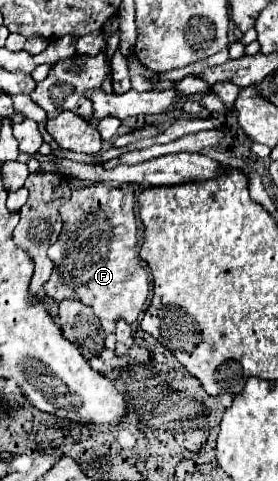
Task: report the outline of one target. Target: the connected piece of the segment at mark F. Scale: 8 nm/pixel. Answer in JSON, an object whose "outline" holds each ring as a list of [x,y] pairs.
{"outline":[[[87,186],[75,190],[71,198],[59,208],[63,230],[57,242],[49,248],[49,258],[53,262],[51,278],[45,284],[45,294],[55,302],[65,298],[79,300],[95,310],[95,316],[101,320],[101,326],[107,334],[115,332],[115,324],[125,320],[127,324],[137,322],[139,314],[147,308],[149,298],[149,278],[147,270],[141,266],[141,224],[135,216],[135,188],[111,188],[111,186]]]}

